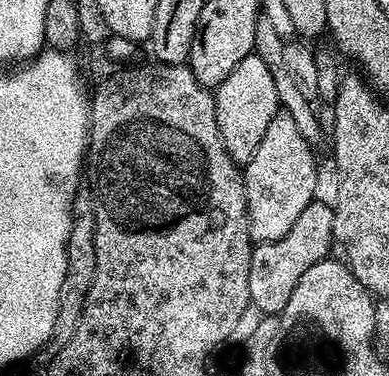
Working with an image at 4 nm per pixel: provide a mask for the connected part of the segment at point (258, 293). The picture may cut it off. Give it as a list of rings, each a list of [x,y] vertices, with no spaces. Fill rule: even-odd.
[[[316,197],[312,203],[305,205],[301,217],[277,241],[255,243],[251,248],[249,261],[249,297],[251,307],[263,315],[279,315],[289,305],[289,297],[293,297],[293,289],[297,289],[297,281],[317,261],[328,258],[332,254],[331,247],[335,243],[333,233],[334,206],[330,202],[322,203],[322,198]]]

